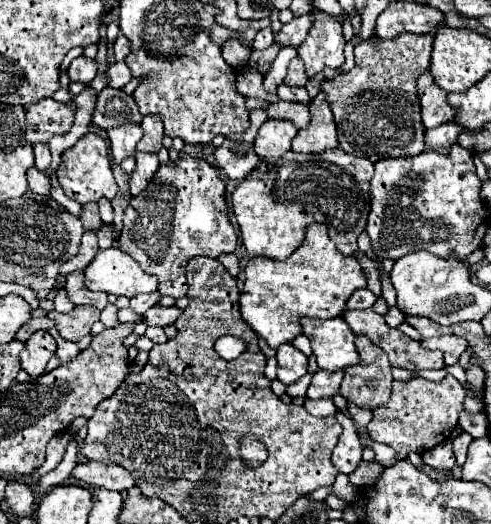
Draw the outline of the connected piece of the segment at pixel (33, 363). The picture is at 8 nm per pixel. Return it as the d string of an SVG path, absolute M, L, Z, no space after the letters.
M35 331L27 341L25 347L19 355L21 359L21 367L33 375L39 377L45 371L47 361L55 355L55 339L47 333L47 331Z

